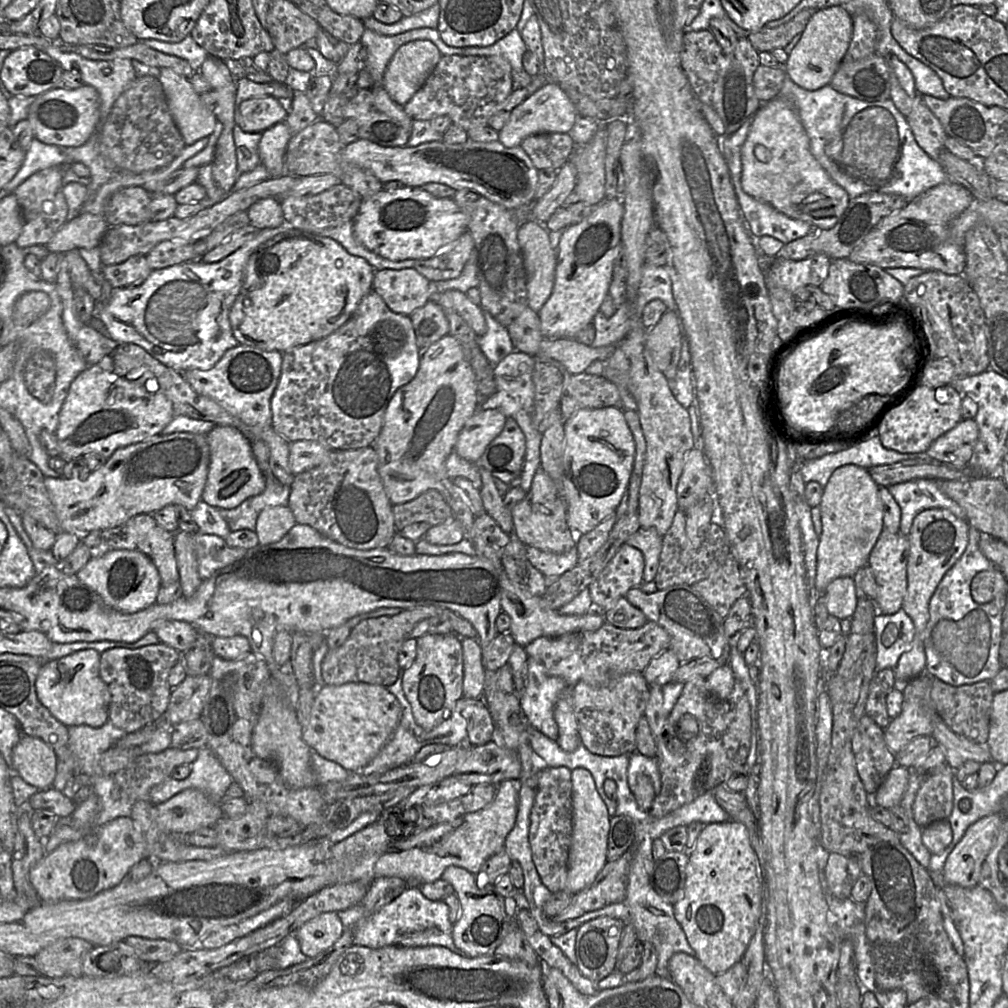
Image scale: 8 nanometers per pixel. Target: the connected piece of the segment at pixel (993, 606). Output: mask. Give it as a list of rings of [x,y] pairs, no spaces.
[[[970,526],[964,552],[945,574],[929,604],[929,620],[920,634],[926,653],[926,673],[951,686],[990,681],[1001,670],[999,648],[1002,638],[1002,613],[1006,598],[978,604],[971,596],[974,576],[996,567],[979,549],[981,532]]]

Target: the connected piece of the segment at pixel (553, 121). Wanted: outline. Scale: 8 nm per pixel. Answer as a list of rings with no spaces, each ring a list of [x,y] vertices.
[[[547,81],[544,86],[512,110],[508,121],[498,132],[498,141],[506,148],[513,148],[519,146],[525,138],[531,135],[568,133],[576,118],[576,110],[566,93],[558,84]]]

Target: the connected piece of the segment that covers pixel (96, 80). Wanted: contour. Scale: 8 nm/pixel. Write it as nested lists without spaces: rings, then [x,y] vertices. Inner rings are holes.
[[[54,46],[47,47],[43,52],[57,60],[64,71],[78,71],[84,80],[84,84],[90,85],[98,91],[100,119],[97,124],[97,131],[101,131],[111,107],[113,107],[118,97],[138,77],[131,59],[91,60]]]

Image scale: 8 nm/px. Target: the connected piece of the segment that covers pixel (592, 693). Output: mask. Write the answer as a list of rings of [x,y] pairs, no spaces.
[[[641,672],[621,674],[603,687],[592,687],[579,681],[571,687],[571,694],[580,741],[591,753],[601,756],[619,756],[637,751],[635,732],[639,720],[644,716],[649,699],[649,686]]]

